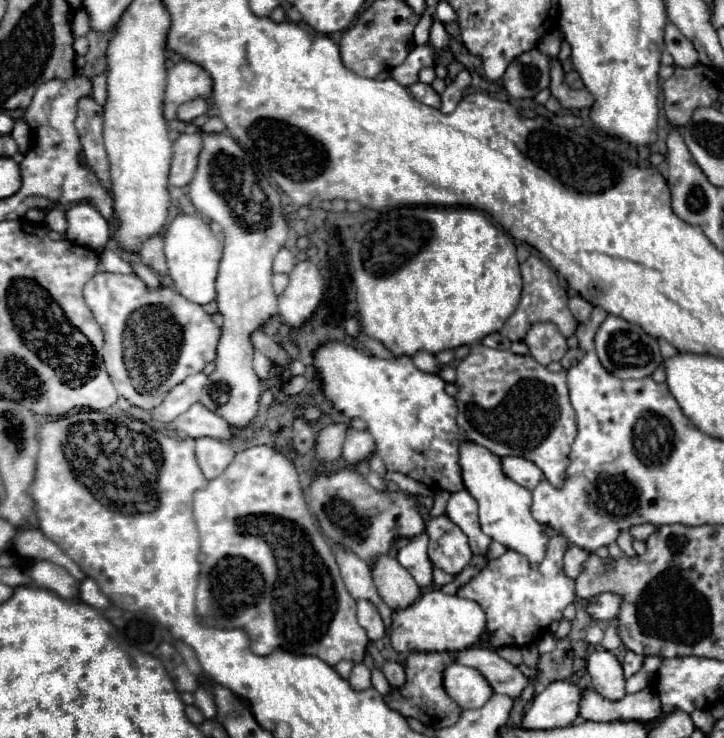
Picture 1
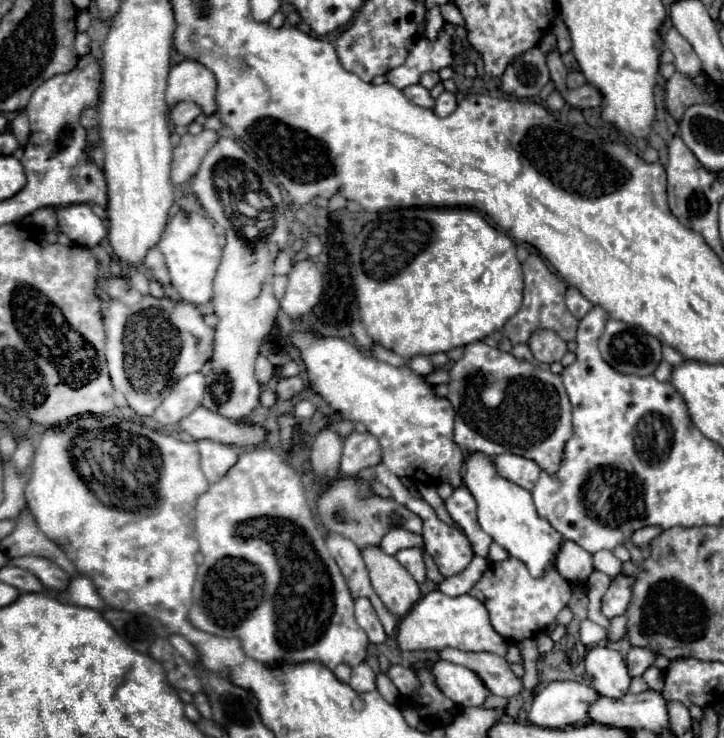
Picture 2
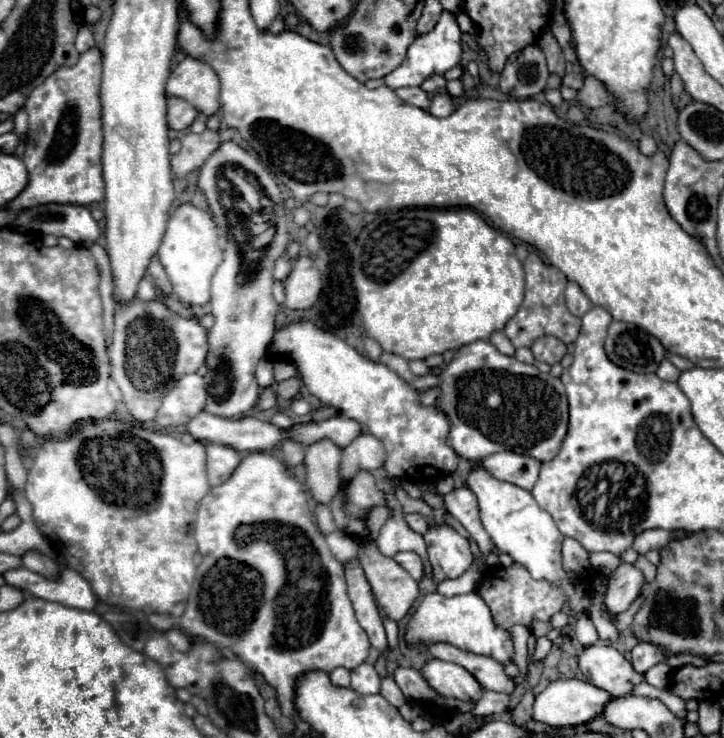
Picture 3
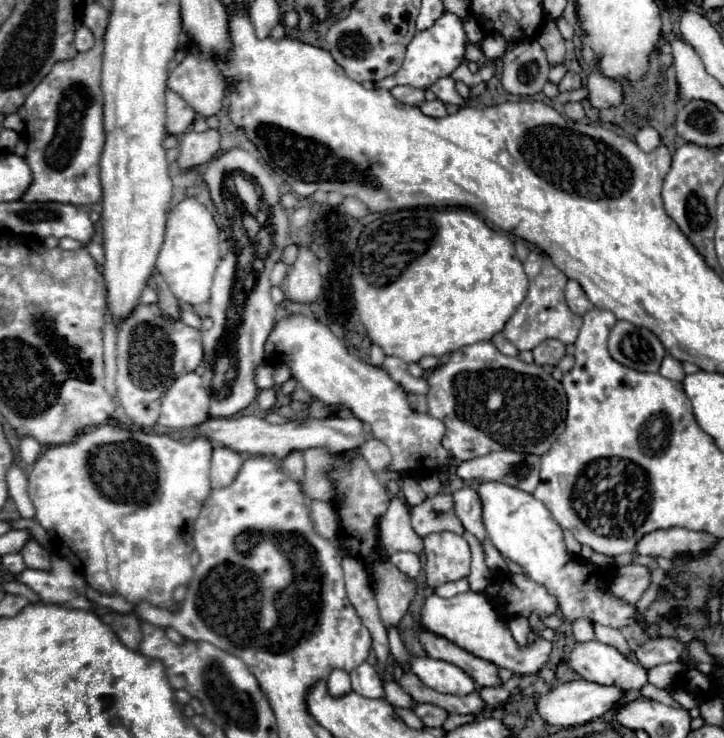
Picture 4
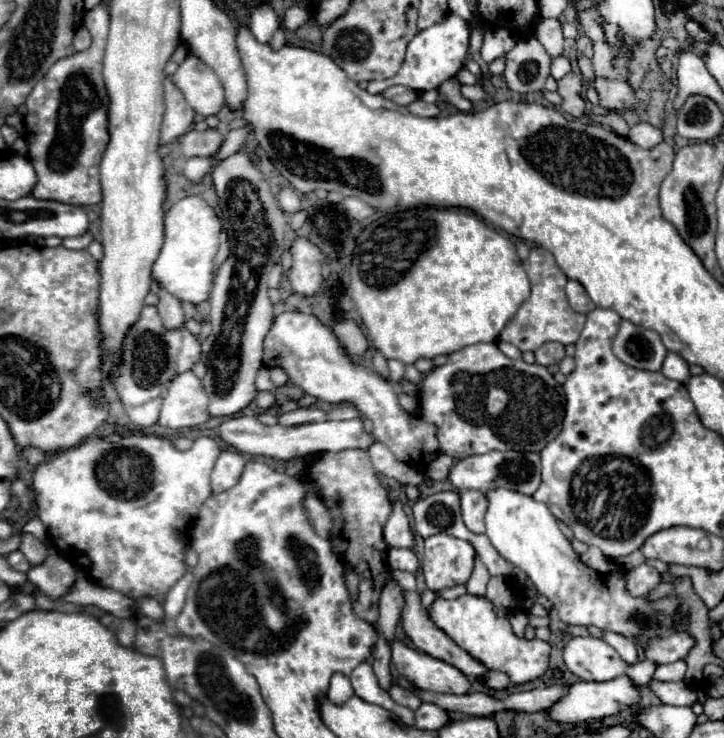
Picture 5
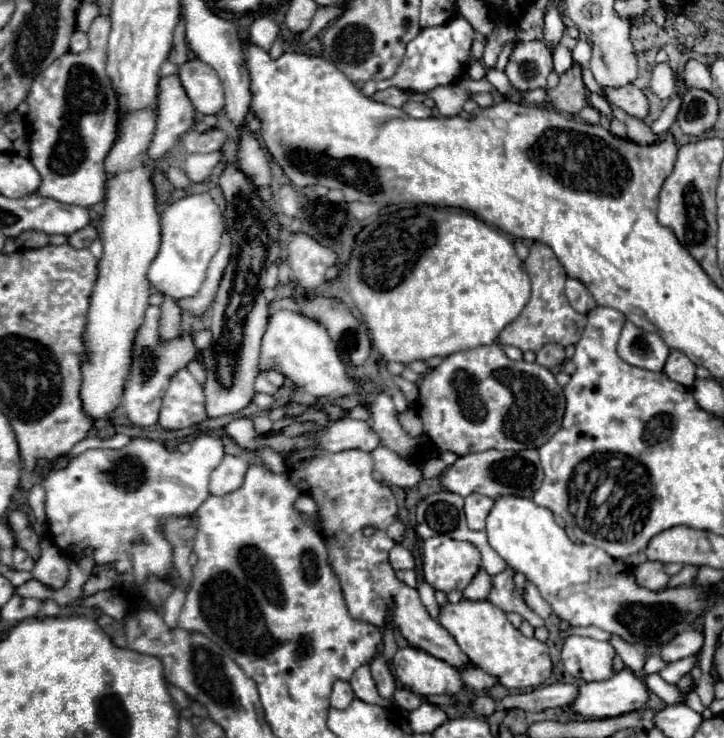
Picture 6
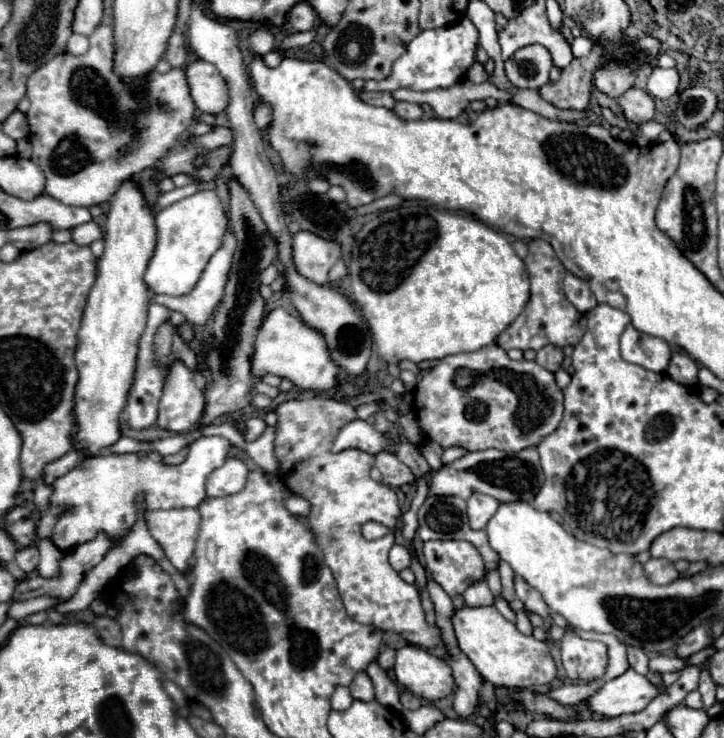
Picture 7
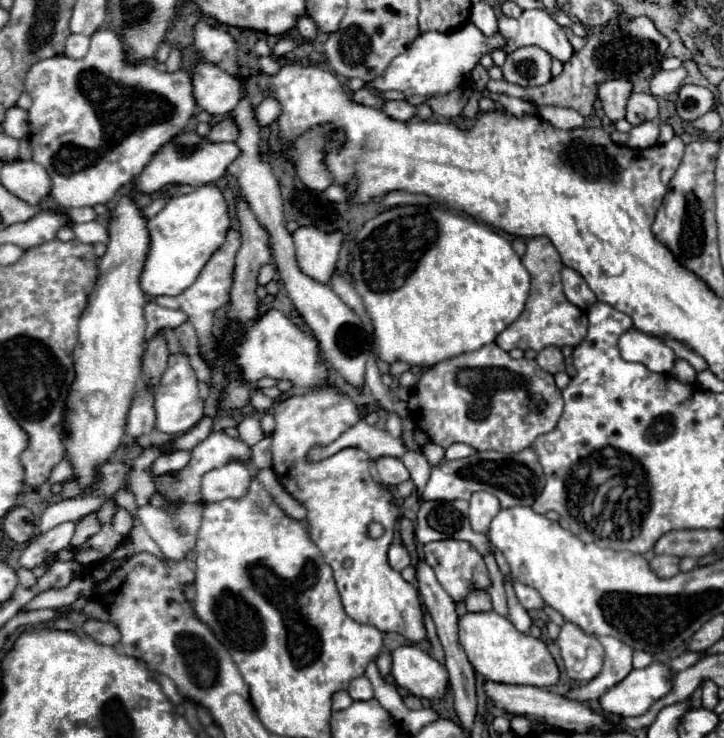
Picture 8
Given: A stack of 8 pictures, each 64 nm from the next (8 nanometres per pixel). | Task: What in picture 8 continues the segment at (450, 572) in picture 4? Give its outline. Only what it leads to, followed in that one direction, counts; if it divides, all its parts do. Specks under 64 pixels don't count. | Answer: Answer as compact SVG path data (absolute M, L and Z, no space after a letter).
M438 540L424 546L424 560L434 568L438 582L442 588L450 594L454 602L462 602L472 590L488 590L490 588L490 576L486 570L486 564L482 560L482 554L472 548L468 542L460 540Z

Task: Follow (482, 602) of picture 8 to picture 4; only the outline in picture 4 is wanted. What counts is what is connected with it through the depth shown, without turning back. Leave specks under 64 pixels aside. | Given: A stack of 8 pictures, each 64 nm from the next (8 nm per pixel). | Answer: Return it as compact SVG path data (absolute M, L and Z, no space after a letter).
M466 532L464 538L466 538L466 542L468 542L470 548L472 548L472 572L470 572L470 576L468 576L470 590L472 590L472 592L478 592L478 594L484 594L484 592L486 592L486 586L492 582L492 576L490 576L488 566L484 564L482 546L480 546L478 538L472 536L470 532Z

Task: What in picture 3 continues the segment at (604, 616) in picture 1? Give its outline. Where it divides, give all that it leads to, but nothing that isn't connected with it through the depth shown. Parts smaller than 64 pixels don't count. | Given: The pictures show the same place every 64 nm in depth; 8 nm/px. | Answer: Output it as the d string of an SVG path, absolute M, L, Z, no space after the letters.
M622 562L616 570L614 576L610 576L608 592L604 598L604 604L608 606L608 612L620 614L630 608L630 604L640 596L642 586L646 584L642 570L638 570L632 564Z

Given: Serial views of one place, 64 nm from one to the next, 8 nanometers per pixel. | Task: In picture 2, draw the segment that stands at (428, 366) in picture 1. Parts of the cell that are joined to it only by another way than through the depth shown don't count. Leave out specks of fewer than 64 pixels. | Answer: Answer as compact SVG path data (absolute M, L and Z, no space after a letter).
M416 356L416 358L412 358L412 360L408 362L408 366L410 366L416 374L420 374L420 376L426 376L426 374L430 374L430 372L434 370L434 366L432 366L432 362L430 362L428 356Z

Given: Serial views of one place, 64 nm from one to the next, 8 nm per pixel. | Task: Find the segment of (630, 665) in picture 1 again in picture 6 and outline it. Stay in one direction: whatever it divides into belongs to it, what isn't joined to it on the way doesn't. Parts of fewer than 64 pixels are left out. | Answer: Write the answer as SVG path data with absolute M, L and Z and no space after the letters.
M690 628L690 630L686 630L686 632L682 632L680 636L676 636L676 640L664 644L664 648L660 648L658 654L660 654L664 660L668 660L668 662L676 662L676 660L680 660L680 658L698 654L698 652L702 650L702 644L704 644L702 630Z

